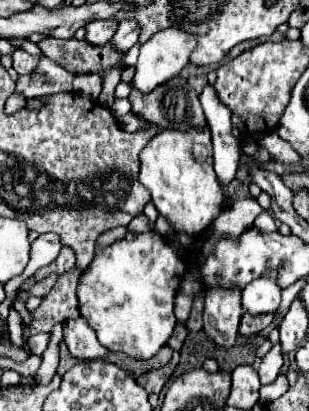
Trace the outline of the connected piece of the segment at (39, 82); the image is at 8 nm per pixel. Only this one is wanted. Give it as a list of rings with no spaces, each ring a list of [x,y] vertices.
[[[42,57],[32,73],[18,77],[16,93],[24,95],[26,99],[64,93],[64,91],[72,91],[72,79],[74,79],[72,73],[68,73],[54,61]]]

